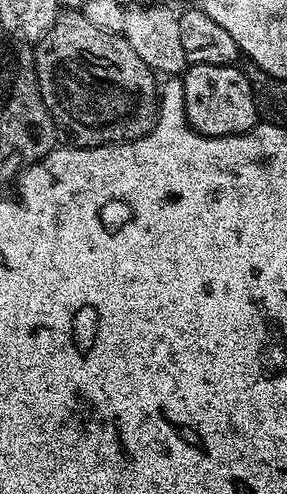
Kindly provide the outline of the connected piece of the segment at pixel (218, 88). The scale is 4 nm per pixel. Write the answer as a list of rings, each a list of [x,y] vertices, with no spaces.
[[[190,64],[183,71],[181,78],[185,89],[185,117],[192,131],[198,135],[209,137],[225,137],[226,135],[243,135],[251,131],[260,122],[259,106],[255,104],[255,94],[248,79],[248,72],[239,65],[197,65]]]

